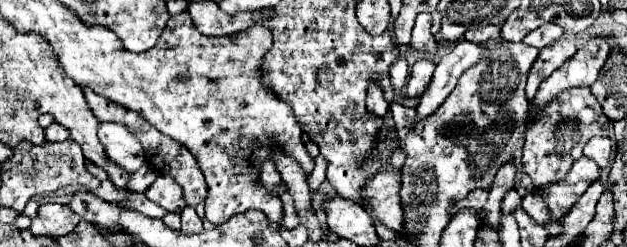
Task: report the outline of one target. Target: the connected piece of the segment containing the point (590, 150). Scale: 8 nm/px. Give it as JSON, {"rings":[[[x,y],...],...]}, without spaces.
{"rings":[[[593,137],[585,145],[585,155],[593,159],[601,169],[607,167],[609,157],[611,157],[611,139],[609,137]]]}

